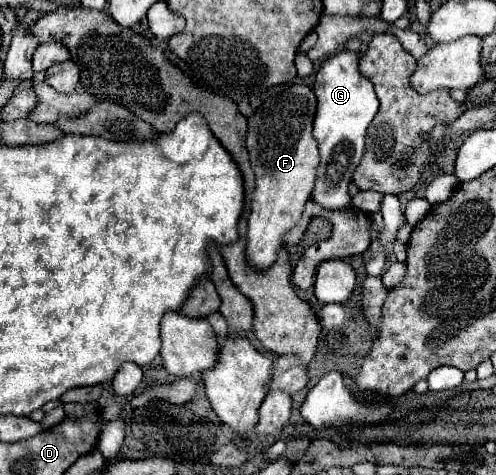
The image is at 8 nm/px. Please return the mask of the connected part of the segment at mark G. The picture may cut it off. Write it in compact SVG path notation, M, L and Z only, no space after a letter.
M336 53L328 57L314 79L314 95L318 99L318 111L314 119L314 139L320 145L320 165L316 183L312 189L312 201L324 209L348 209L352 207L350 199L350 181L352 171L356 171L362 153L364 153L364 139L366 129L376 117L378 111L378 97L374 93L372 83L364 79L358 71L358 53Z

